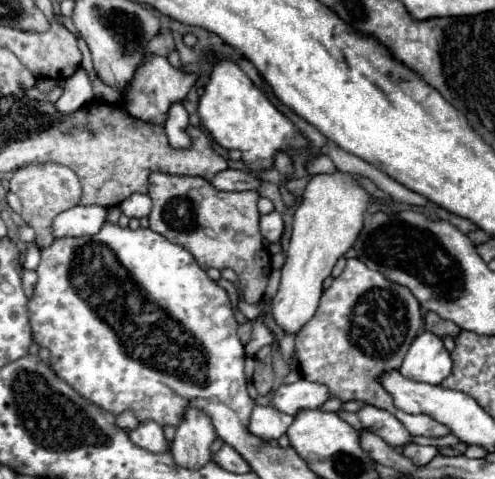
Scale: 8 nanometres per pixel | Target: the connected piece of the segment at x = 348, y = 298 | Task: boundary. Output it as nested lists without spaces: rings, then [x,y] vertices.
[[[349,258],[341,276],[337,276],[333,280],[333,284],[327,290],[323,290],[323,296],[321,296],[321,302],[319,302],[315,316],[295,334],[295,354],[299,358],[301,376],[305,380],[321,382],[321,384],[329,386],[331,396],[341,398],[343,402],[361,400],[361,402],[367,402],[371,406],[377,406],[377,408],[391,412],[413,436],[427,436],[427,438],[447,436],[449,428],[441,430],[441,424],[435,422],[433,418],[429,418],[427,414],[413,416],[413,414],[405,414],[405,412],[397,410],[393,406],[391,396],[375,380],[379,372],[401,366],[403,356],[405,356],[407,348],[411,346],[413,338],[417,336],[419,328],[421,328],[421,308],[419,308],[417,298],[405,286],[393,284],[383,274],[369,270],[361,260]]]

